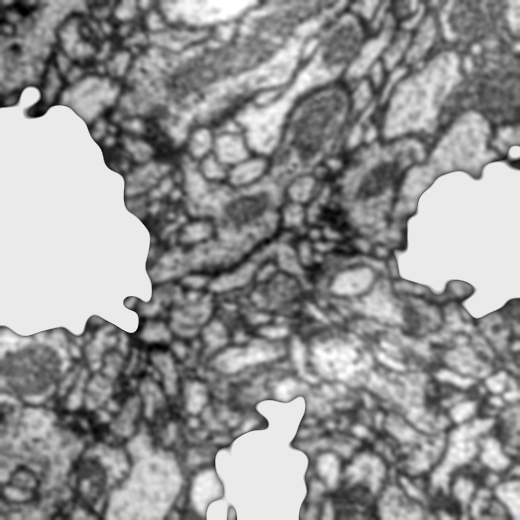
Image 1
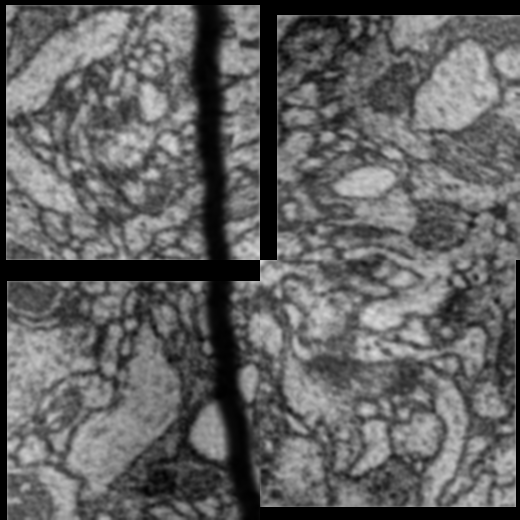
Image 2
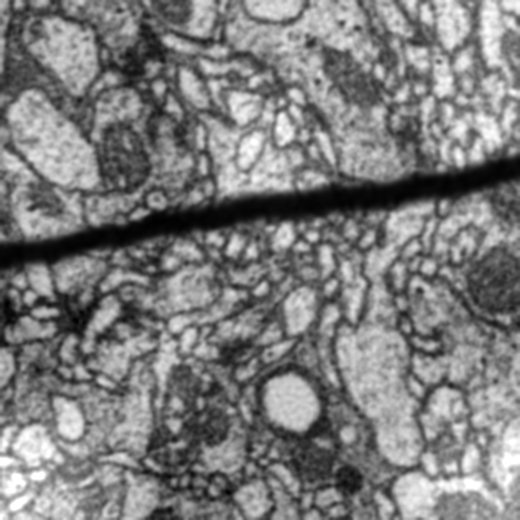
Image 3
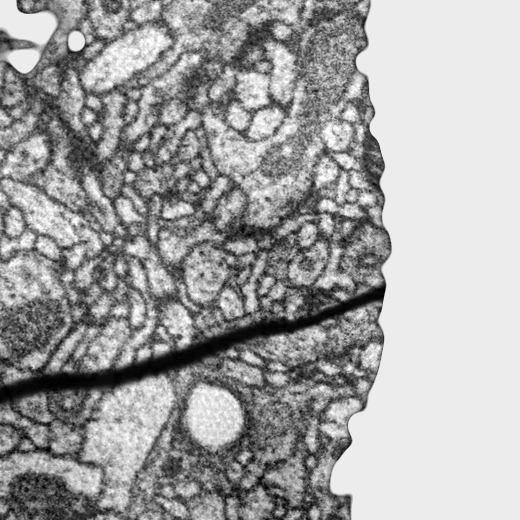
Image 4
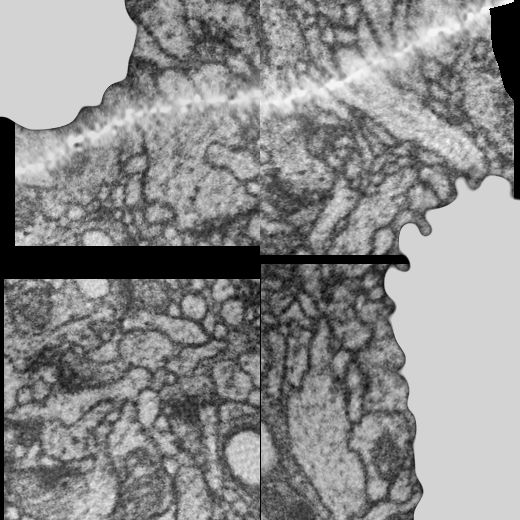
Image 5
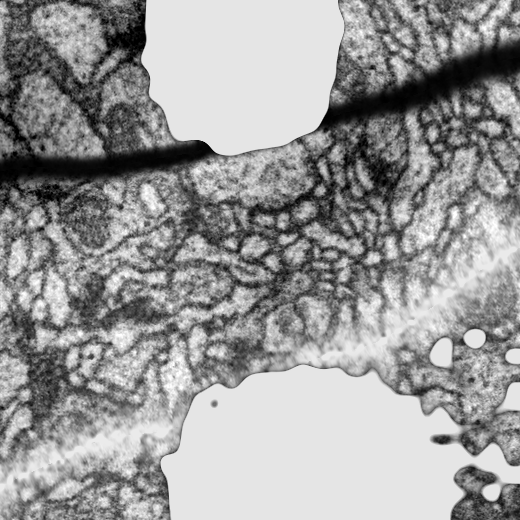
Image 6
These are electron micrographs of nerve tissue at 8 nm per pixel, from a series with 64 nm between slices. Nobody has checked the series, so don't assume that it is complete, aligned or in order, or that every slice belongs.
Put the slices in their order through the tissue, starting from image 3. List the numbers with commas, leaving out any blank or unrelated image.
3, 6, 5, 2, 1, 4

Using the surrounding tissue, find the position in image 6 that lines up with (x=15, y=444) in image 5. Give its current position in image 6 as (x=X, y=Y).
(x=68, y=369)

